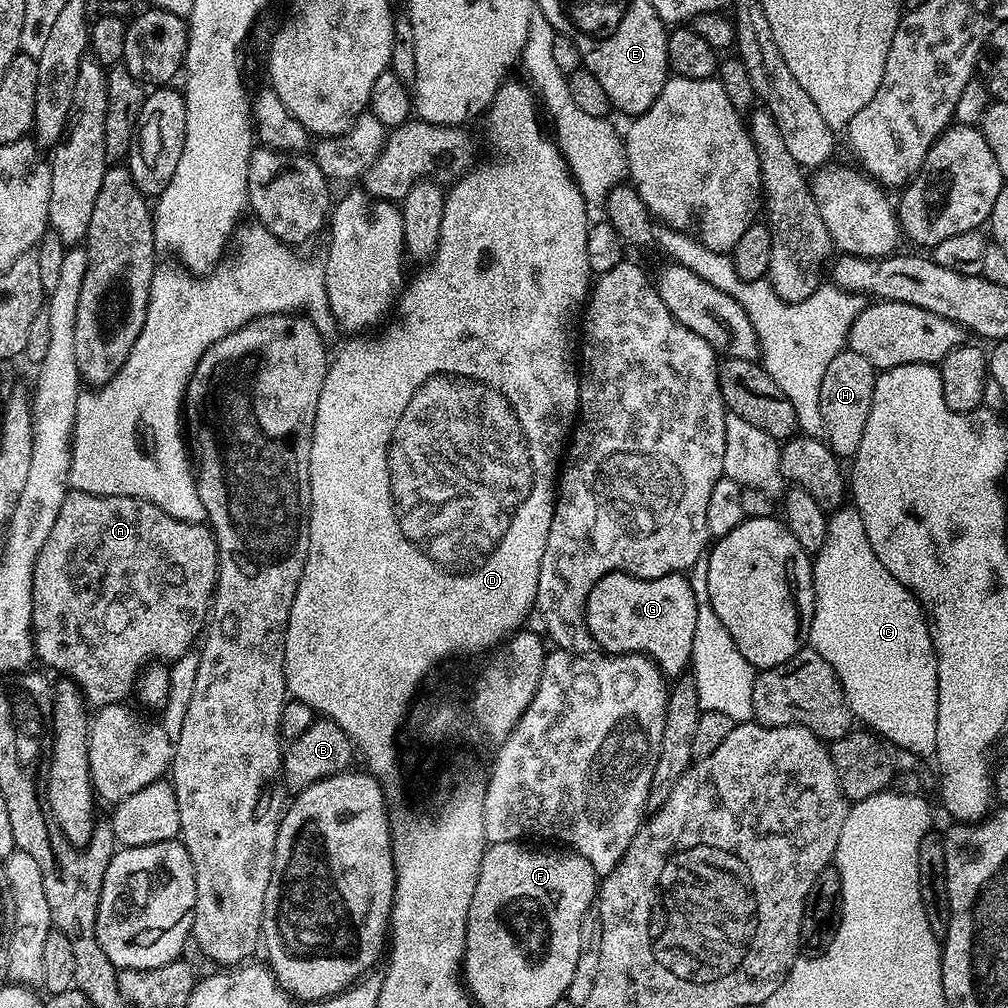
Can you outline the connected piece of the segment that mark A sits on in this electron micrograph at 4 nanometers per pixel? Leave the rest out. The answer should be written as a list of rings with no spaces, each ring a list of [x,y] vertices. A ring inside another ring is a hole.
[[[75,490],[69,491],[62,502],[62,508],[58,510],[58,518],[54,518],[54,526],[50,529],[50,536],[46,538],[46,542],[42,546],[42,550],[36,559],[34,566],[34,574],[32,575],[32,647],[34,649],[34,656],[37,661],[41,660],[48,668],[53,668],[54,671],[60,672],[61,677],[71,678],[72,681],[80,688],[80,693],[84,695],[85,701],[93,709],[110,706],[111,704],[118,704],[127,701],[127,696],[133,695],[136,687],[136,681],[141,672],[153,662],[171,662],[177,660],[182,654],[193,651],[192,644],[201,639],[202,633],[206,628],[206,621],[210,616],[210,609],[212,607],[212,598],[216,591],[216,573],[218,571],[218,557],[216,554],[216,537],[211,527],[204,524],[191,524],[190,522],[182,522],[178,518],[170,518],[170,514],[166,514],[166,510],[158,510],[158,506],[154,506],[150,502],[146,502],[142,498],[130,498],[129,496],[99,496],[98,494],[86,494],[85,492],[78,492]]]

